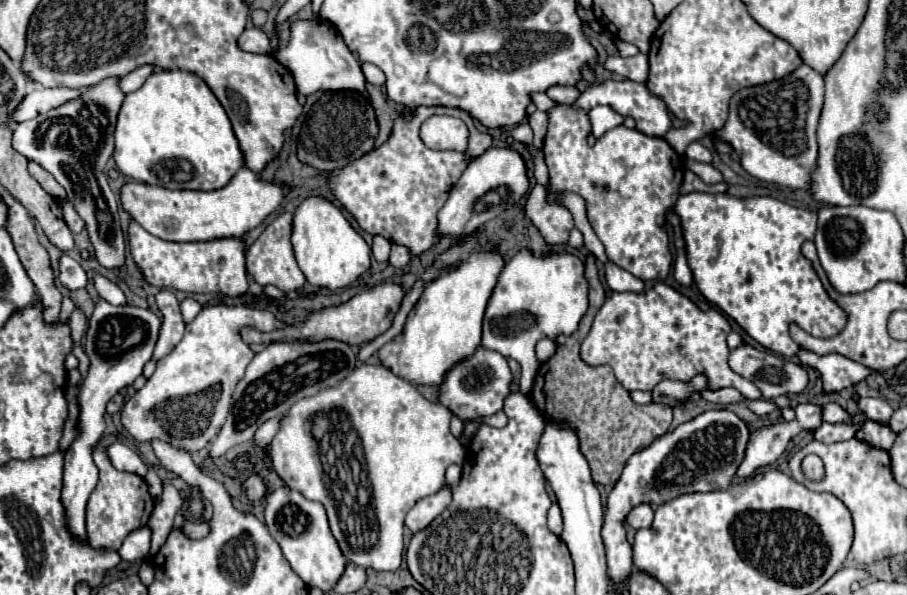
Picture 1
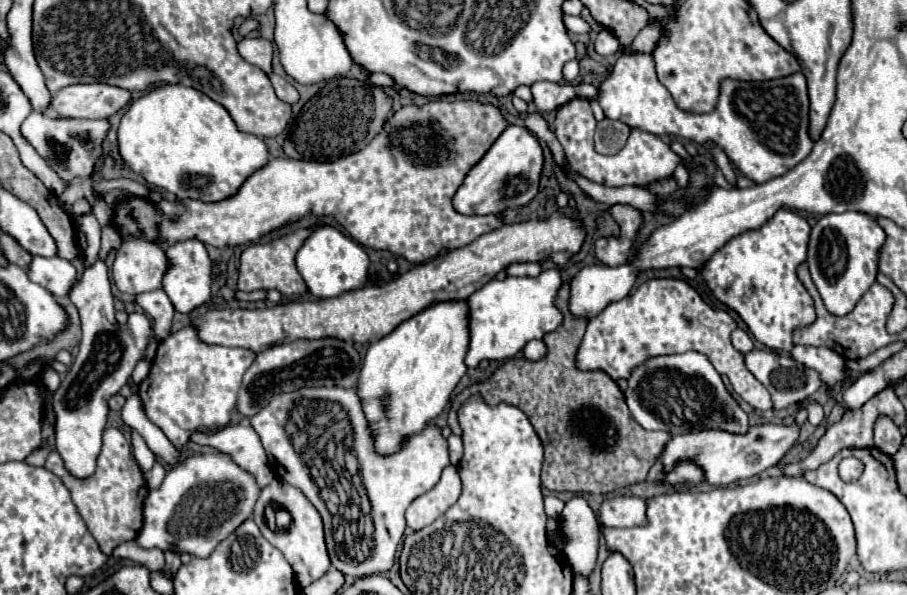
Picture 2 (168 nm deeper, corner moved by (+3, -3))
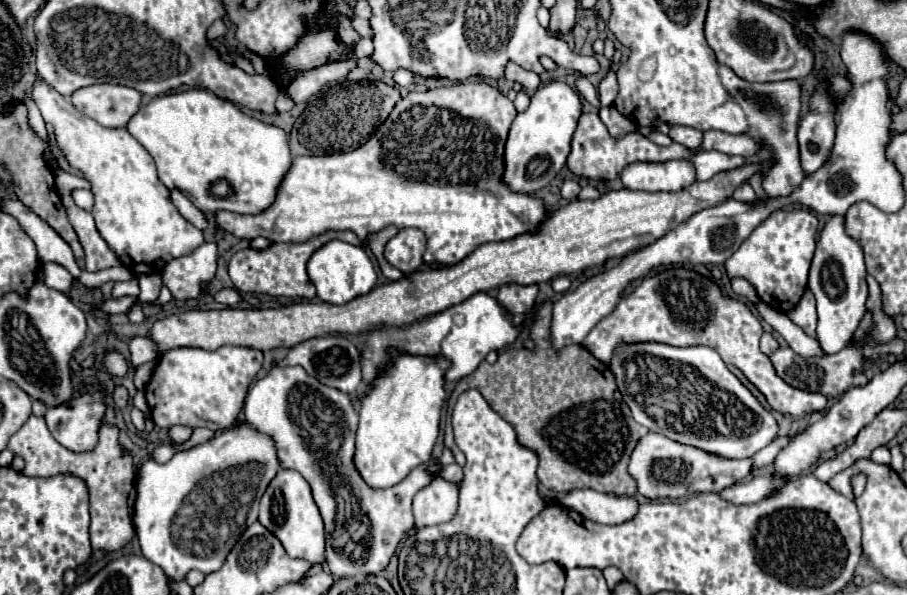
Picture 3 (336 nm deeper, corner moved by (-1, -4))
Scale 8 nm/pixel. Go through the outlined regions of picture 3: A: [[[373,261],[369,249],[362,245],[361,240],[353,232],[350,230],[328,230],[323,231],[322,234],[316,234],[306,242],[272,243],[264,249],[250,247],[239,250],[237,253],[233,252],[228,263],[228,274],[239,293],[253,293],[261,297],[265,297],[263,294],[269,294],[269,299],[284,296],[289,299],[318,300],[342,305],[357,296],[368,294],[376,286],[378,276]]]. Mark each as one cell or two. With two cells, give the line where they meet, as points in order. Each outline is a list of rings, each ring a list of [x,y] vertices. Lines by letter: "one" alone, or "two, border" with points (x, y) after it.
A: two, border (362, 246), (337, 238), (329, 239), (308, 258), (305, 268), (315, 288), (316, 299)

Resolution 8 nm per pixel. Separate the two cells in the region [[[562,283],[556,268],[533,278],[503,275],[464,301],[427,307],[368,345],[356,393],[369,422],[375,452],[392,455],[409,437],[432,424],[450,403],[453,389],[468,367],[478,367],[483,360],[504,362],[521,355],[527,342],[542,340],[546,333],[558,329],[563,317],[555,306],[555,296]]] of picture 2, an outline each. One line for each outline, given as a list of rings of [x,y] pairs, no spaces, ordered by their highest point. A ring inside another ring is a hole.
[[[559,269],[542,271],[537,277],[510,277],[503,275],[492,279],[466,299],[469,309],[469,349],[464,359],[467,367],[478,367],[483,360],[504,362],[521,355],[523,347],[533,339],[542,340],[546,333],[555,331],[562,324],[562,313],[555,306],[555,296],[563,280]]]
[[[466,300],[464,301],[446,301],[435,303],[431,307],[427,307],[421,313],[403,321],[399,324],[392,333],[388,333],[385,337],[379,339],[377,342],[372,342],[368,345],[368,350],[365,354],[364,360],[362,360],[362,369],[360,372],[360,377],[358,383],[356,384],[356,393],[361,400],[363,406],[363,413],[365,414],[365,419],[369,422],[369,429],[371,436],[373,436],[373,445],[375,452],[379,455],[389,456],[393,453],[401,450],[401,446],[409,437],[412,435],[419,434],[427,425],[432,424],[433,419],[435,419],[448,403],[450,403],[451,394],[456,385],[460,382],[467,371],[467,365],[465,365],[464,359],[469,349],[469,309],[467,307]]]

